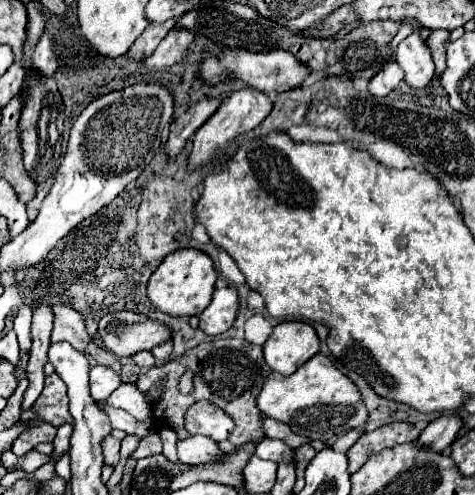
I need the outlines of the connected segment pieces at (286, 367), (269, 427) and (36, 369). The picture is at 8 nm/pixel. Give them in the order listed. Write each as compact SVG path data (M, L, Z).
M282 321L264 343L266 363L280 375L292 375L318 353L318 335L304 321Z
M270 417L264 421L264 433L268 437L272 437L272 439L282 439L286 445L290 445L294 449L298 449L304 443L310 443L308 437L300 437L300 435L292 433L292 429L288 425L284 425L284 423L276 421L276 419L270 419Z
M36 307L34 317L32 317L32 353L26 369L26 377L30 381L26 393L24 393L24 403L22 403L22 413L36 403L36 399L42 393L44 387L44 365L48 363L48 347L50 347L50 333L52 333L52 309L48 307Z

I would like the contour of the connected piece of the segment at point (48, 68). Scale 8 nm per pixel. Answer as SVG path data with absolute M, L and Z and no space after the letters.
M44 33L34 49L34 55L32 55L32 69L40 77L52 77L56 67L58 67L58 61L52 51L52 37L48 33Z

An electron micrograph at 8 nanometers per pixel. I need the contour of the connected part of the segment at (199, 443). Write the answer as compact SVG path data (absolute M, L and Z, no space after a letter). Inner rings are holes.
M188 435L186 439L178 439L176 441L176 449L178 449L178 459L182 463L208 463L212 459L218 459L220 449L218 445L204 435Z

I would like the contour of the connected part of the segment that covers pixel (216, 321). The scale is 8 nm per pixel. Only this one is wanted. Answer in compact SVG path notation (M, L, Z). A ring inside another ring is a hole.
M220 287L214 291L212 303L200 313L200 329L206 335L220 335L228 331L238 313L236 287Z

